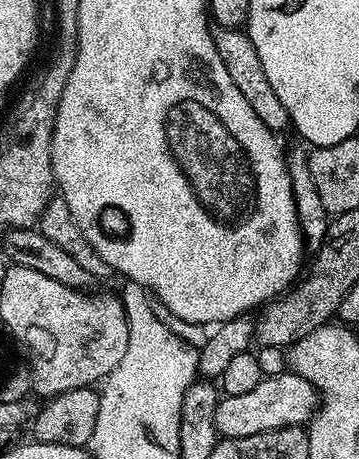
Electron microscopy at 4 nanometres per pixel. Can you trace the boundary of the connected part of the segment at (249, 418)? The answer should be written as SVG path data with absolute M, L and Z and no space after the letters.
M292 370L276 376L264 375L263 381L246 394L223 396L215 411L215 430L220 437L232 440L249 434L261 434L278 428L298 428L306 425L320 405L318 389Z

